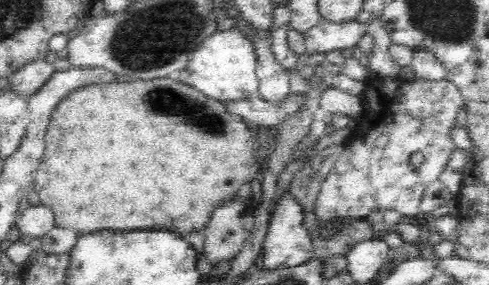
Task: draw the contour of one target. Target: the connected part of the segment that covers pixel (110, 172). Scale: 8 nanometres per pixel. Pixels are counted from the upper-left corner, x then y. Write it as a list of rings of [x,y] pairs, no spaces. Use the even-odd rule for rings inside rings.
[[[162,77],[152,80],[133,79],[126,82],[110,82],[104,84],[89,84],[69,92],[52,111],[52,118],[46,130],[45,152],[38,170],[34,173],[33,191],[38,193],[40,204],[52,209],[55,226],[78,231],[81,235],[99,231],[100,229],[114,228],[114,230],[138,230],[144,228],[158,228],[168,226],[174,232],[182,234],[194,231],[202,232],[208,222],[209,214],[226,200],[237,197],[240,188],[253,179],[259,177],[263,166],[259,166],[256,159],[257,138],[253,128],[250,128],[242,119],[228,114],[217,100],[208,98],[202,92],[192,88],[190,84],[177,82],[174,77]]]

